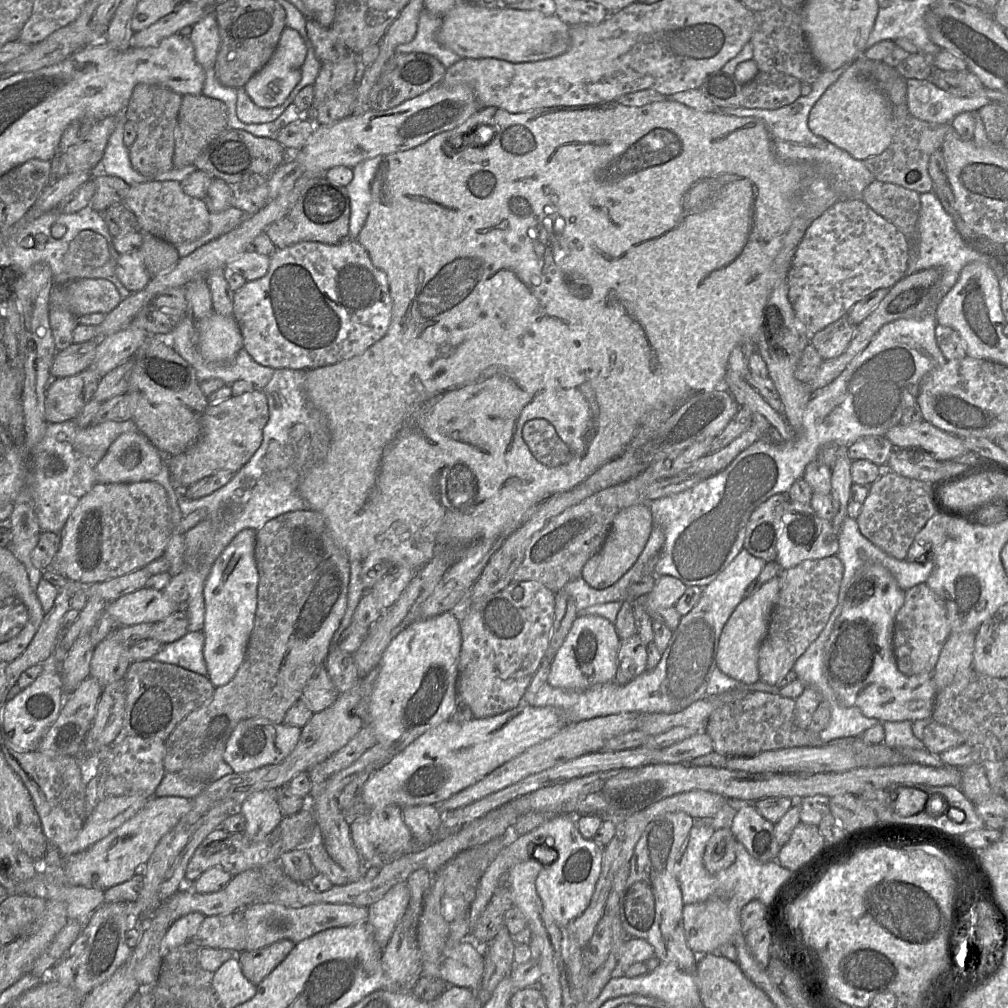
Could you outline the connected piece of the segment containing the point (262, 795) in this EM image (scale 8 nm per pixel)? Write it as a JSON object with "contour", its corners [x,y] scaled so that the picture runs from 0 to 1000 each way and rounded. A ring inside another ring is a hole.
{"contour":[[[262,784],[249,788],[238,800],[244,814],[242,829],[256,835],[268,827],[280,814],[275,795],[275,784]]]}

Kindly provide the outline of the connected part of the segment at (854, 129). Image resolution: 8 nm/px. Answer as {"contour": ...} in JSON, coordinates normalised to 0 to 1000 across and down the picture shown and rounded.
{"contour":[[[844,63],[809,102],[803,112],[802,126],[810,135],[854,160],[874,153],[890,129],[888,107],[873,88],[853,75],[848,63]]]}

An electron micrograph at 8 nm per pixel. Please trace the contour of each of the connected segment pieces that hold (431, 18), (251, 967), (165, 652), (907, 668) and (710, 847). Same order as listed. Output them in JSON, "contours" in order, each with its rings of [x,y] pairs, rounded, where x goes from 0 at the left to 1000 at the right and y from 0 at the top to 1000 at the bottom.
{"contours":[[[[421,8],[416,17],[413,35],[406,43],[396,45],[393,52],[425,54],[444,68],[458,57],[435,42],[434,33],[438,24],[438,16],[430,15]]],[[[282,932],[264,939],[235,946],[241,966],[256,977],[292,940],[293,936]]],[[[187,626],[171,638],[161,639],[151,655],[176,660],[185,665],[206,672],[201,651],[203,631],[201,626]]],[[[919,578],[898,586],[896,601],[888,611],[886,647],[892,666],[899,671],[925,668],[943,628],[937,595]]],[[[725,821],[710,823],[702,834],[697,848],[697,857],[706,867],[725,859],[730,851],[731,832]]]]}

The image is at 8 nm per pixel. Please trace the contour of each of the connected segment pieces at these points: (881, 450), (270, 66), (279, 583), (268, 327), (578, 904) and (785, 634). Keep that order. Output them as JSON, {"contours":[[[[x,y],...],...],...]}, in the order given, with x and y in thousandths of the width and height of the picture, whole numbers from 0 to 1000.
{"contours":[[[[860,433],[851,436],[840,443],[841,452],[846,456],[859,455],[881,466],[878,462],[888,445],[884,438],[878,433]]],[[[284,27],[267,61],[242,85],[249,99],[259,107],[279,104],[299,79],[299,66],[305,55],[305,46],[294,30]]],[[[305,504],[281,509],[264,518],[260,524],[254,527],[253,556],[257,567],[255,604],[243,653],[231,674],[226,679],[213,683],[209,695],[187,708],[169,728],[164,736],[164,750],[162,754],[164,767],[180,767],[188,769],[194,773],[207,775],[216,758],[222,756],[221,749],[224,738],[234,720],[239,715],[248,712],[264,712],[272,717],[280,717],[284,706],[296,693],[299,692],[303,680],[315,662],[321,658],[328,641],[331,639],[331,629],[337,620],[344,602],[345,580],[347,577],[347,558],[343,548],[329,534],[319,510]]],[[[344,238],[334,243],[301,239],[280,247],[274,246],[273,250],[268,254],[267,267],[264,273],[251,279],[245,279],[240,286],[233,290],[231,313],[241,334],[241,346],[255,360],[271,366],[310,366],[353,353],[378,336],[388,320],[389,297],[384,273],[369,262],[363,247],[354,238]]],[[[563,807],[548,809],[543,814],[539,815],[537,818],[522,826],[521,828],[510,829],[509,826],[505,825],[501,829],[503,829],[504,835],[484,859],[475,874],[472,892],[468,896],[466,903],[465,918],[467,925],[469,924],[472,916],[480,905],[488,889],[493,884],[495,869],[499,865],[506,863],[510,858],[524,853],[527,849],[530,839],[532,838],[534,838],[535,854],[538,854],[542,857],[541,861],[532,868],[531,880],[533,886],[538,893],[542,905],[547,909],[551,916],[556,921],[564,919],[566,915],[568,915],[581,903],[586,894],[591,876],[597,863],[599,840],[590,835],[588,832],[579,831],[573,823],[571,810]]],[[[829,552],[799,556],[772,569],[774,584],[762,626],[752,647],[754,675],[770,679],[786,665],[789,656],[813,631],[831,597],[837,562]]]]}

